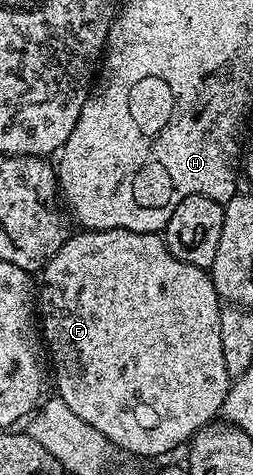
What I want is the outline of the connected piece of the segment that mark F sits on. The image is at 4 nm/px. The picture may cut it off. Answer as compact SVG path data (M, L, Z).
M89 229L87 231L76 231L69 236L67 243L57 251L54 256L49 259L48 266L42 270L42 278L44 282L38 285L38 317L42 322L42 341L46 346L46 353L52 356L52 365L50 361L50 369L56 372L56 389L55 392L64 400L66 407L70 407L70 411L74 411L74 415L78 415L78 419L86 419L86 423L90 423L90 427L94 427L94 431L102 431L102 435L106 435L109 445L117 450L125 449L128 453L133 453L136 457L160 457L163 453L168 453L171 449L176 449L191 441L196 432L204 425L211 425L213 421L221 416L224 408L224 400L228 394L230 378L226 371L226 363L222 359L222 323L220 322L220 310L222 302L216 293L216 288L212 282L209 270L199 269L190 263L182 263L182 259L174 259L174 255L170 255L170 251L166 247L163 236L160 233L139 233L138 231L126 231L125 229Z

